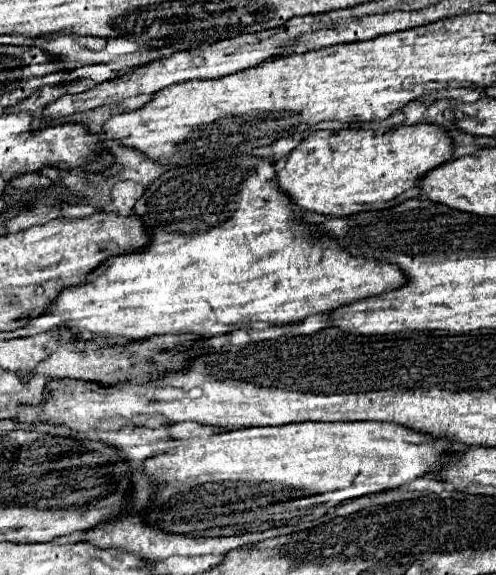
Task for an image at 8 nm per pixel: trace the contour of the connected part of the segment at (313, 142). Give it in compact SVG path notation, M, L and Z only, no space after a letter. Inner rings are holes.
M418 123L418 125L400 125L396 129L388 129L384 133L380 131L364 131L364 129L340 129L340 131L314 131L310 133L288 157L286 165L282 171L278 171L278 183L280 183L280 189L284 189L284 193L294 201L296 207L300 209L306 209L306 211L312 211L312 213L320 213L320 215L330 215L330 217L348 217L348 215L354 215L354 213L364 213L364 211L382 211L382 209L390 209L394 205L400 205L404 203L406 199L414 199L420 195L420 179L430 173L432 169L436 169L438 165L454 159L454 143L450 139L450 135L446 133L444 127L440 125L432 125L432 123Z

